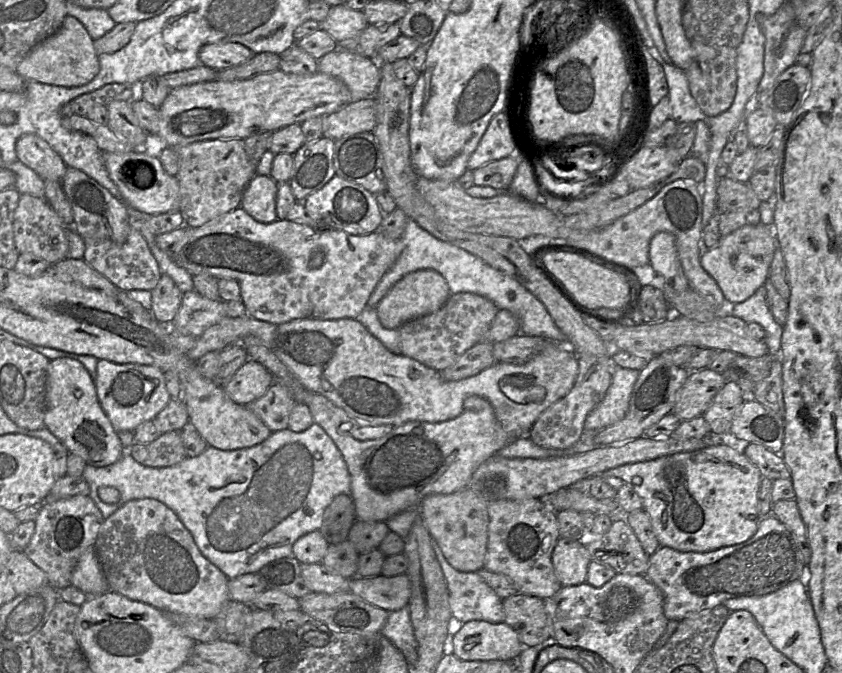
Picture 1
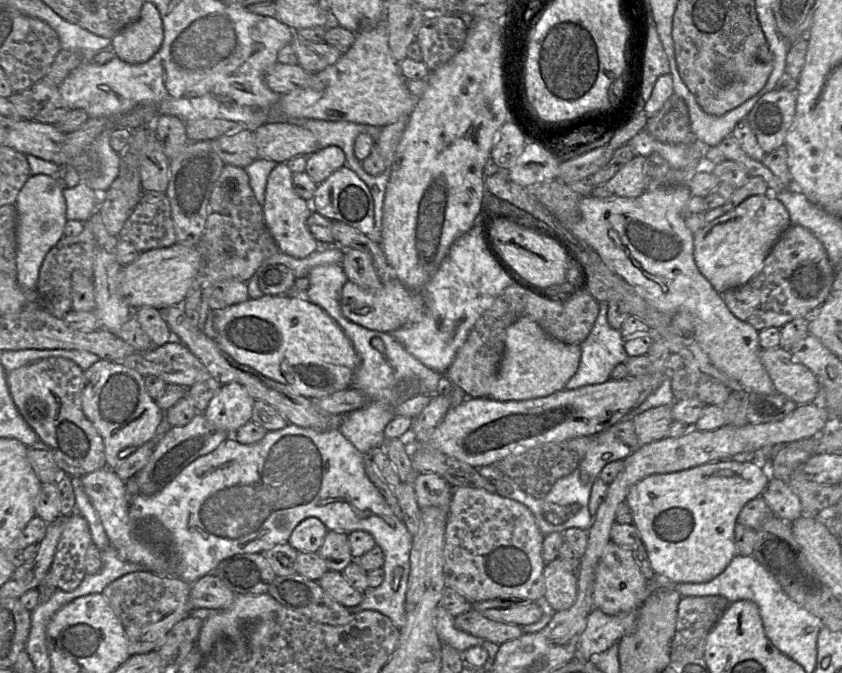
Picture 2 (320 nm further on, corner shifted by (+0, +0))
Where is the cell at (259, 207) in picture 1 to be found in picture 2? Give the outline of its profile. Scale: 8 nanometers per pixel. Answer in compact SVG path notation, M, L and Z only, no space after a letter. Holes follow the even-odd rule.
M285 162L277 164L267 180L262 210L265 224L279 250L295 258L305 258L318 250L320 243L307 226L307 219L312 212L311 202L304 200L295 192L293 174Z

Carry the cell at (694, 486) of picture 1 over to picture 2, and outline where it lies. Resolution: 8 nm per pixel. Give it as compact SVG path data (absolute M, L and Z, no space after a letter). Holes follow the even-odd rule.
M761 457L724 459L685 470L649 475L628 491L626 502L645 545L655 576L673 583L705 583L721 574L737 555L734 529L746 503L761 496L771 478Z

